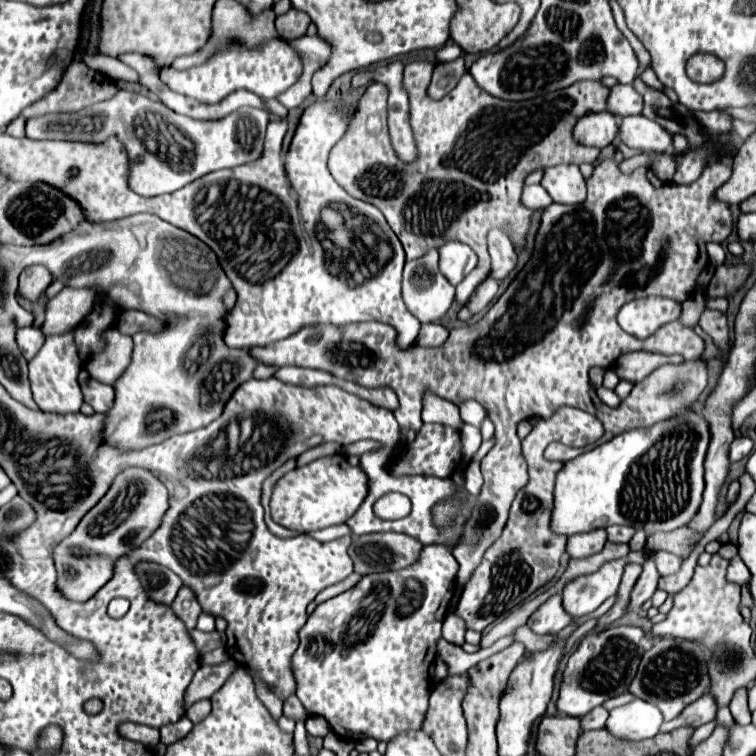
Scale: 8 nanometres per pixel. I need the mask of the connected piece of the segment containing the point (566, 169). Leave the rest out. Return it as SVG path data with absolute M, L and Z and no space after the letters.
M558 164L546 168L540 184L558 204L580 204L586 198L584 176L576 164Z

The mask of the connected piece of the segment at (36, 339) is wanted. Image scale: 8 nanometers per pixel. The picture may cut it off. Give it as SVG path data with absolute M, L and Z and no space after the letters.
M28 326L28 328L20 328L16 334L16 342L20 346L20 350L24 352L26 360L32 360L36 356L36 352L40 350L40 346L44 344L44 334L40 328Z

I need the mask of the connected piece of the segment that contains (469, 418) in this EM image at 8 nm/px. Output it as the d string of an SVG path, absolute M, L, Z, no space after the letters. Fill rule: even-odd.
M464 400L460 406L460 416L466 424L472 424L476 428L480 428L482 420L484 420L484 406L476 400Z

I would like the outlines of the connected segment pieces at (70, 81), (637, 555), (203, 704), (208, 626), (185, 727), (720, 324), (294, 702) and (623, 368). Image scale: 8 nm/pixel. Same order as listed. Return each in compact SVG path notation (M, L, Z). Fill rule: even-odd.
M72 62L58 88L52 90L48 96L32 104L24 114L46 116L46 114L66 114L66 112L80 112L94 102L102 102L112 98L120 88L116 82L82 62Z
M646 550L630 552L622 560L606 562L598 572L588 574L588 576L580 576L564 588L562 606L572 616L572 620L578 620L578 618L592 614L608 596L616 594L618 584L622 580L624 566L628 562L644 564L646 562Z
M200 700L200 702L194 702L194 704L188 708L186 716L196 724L196 722L204 720L204 718L206 718L206 714L210 714L210 711L210 700Z
M200 612L196 630L202 630L202 632L214 632L214 616L208 614L208 612Z
M184 716L180 722L176 722L176 724L168 724L168 726L162 726L160 728L160 742L162 744L174 744L174 742L178 742L178 740L182 740L190 730L193 728L193 723Z
M704 310L702 318L700 318L700 328L720 348L722 358L726 358L728 352L730 352L730 328L728 328L726 314L720 312L720 310Z
M288 696L284 700L284 716L292 718L292 720L306 720L308 714L296 696Z
M630 352L626 356L620 356L616 362L616 374L622 380L628 380L632 384L642 382L646 376L650 376L656 368L664 364L682 364L684 358L674 354L656 354L656 352Z

